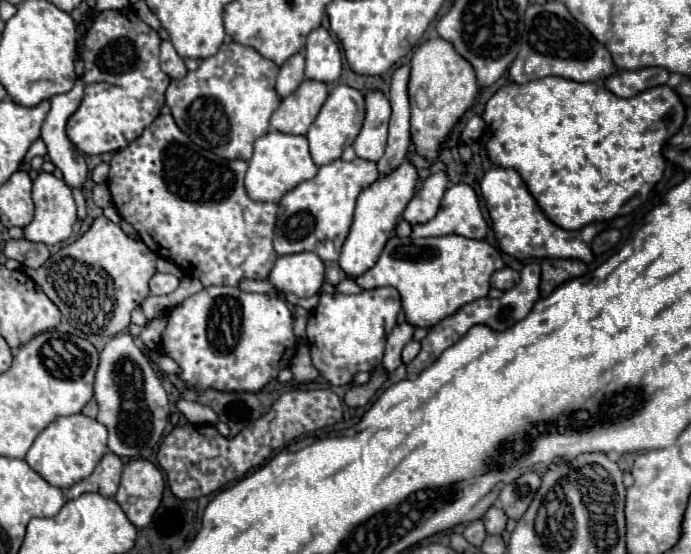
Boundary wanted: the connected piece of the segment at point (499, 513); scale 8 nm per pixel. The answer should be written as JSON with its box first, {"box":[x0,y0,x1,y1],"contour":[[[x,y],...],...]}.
{"box":[482,506,508,534],"contour":[[[492,506],[492,508],[484,514],[484,518],[482,518],[488,534],[502,534],[504,528],[506,528],[506,520],[508,520],[508,518],[506,518],[504,510],[498,508],[498,506]]]}

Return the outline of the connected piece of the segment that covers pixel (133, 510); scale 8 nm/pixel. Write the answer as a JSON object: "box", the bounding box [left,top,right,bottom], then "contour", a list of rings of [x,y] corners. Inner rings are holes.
{"box":[116,458,164,528],"contour":[[[138,458],[128,462],[122,472],[116,502],[128,514],[136,528],[150,524],[164,494],[162,472],[148,460]]]}

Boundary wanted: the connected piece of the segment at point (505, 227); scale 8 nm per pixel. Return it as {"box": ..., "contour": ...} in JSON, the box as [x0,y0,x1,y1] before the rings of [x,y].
{"box":[482,168,600,262],"contour":[[[490,168],[482,182],[482,196],[488,206],[488,214],[492,218],[492,228],[494,236],[498,240],[498,246],[502,252],[518,258],[518,260],[528,260],[528,258],[576,258],[582,262],[592,262],[592,250],[590,242],[598,234],[600,224],[590,224],[580,230],[568,232],[556,224],[552,224],[544,212],[540,210],[538,202],[530,194],[528,186],[524,184],[522,176],[514,168]]]}

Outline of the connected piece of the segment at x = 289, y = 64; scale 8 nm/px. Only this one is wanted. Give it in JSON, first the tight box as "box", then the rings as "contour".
{"box":[276,52,304,98],"contour":[[[298,52],[280,66],[280,72],[276,78],[276,92],[282,98],[286,98],[300,86],[302,80],[304,80],[304,52]]]}

